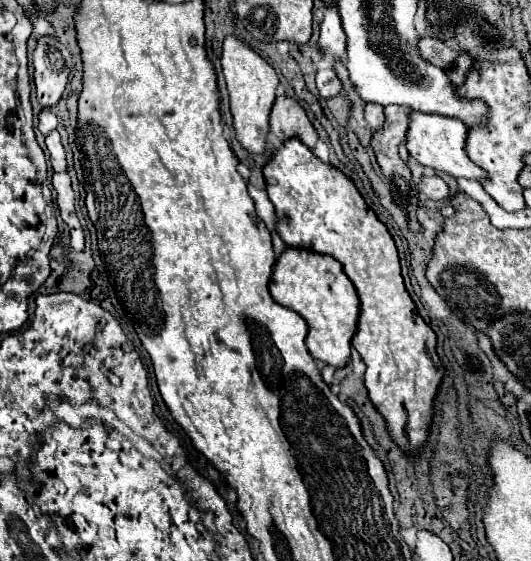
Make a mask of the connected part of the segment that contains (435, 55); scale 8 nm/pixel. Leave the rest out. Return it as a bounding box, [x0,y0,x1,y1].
[420,37,464,69]

